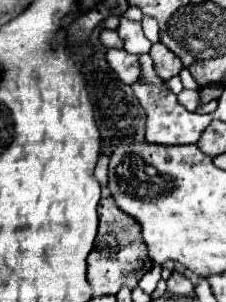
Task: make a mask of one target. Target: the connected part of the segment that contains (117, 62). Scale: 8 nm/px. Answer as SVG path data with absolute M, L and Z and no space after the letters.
M111 48L107 52L107 62L113 68L113 72L119 76L119 80L123 80L129 86L141 78L141 62L139 62L139 58L133 56L133 54L127 54L125 50Z

